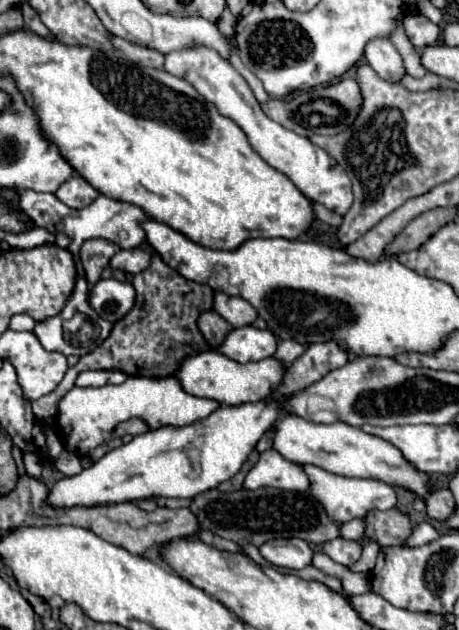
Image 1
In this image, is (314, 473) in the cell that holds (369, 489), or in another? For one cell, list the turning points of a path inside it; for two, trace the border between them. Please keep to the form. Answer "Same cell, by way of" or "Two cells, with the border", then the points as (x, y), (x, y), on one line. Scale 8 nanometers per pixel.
Same cell, by way of (342, 488)

